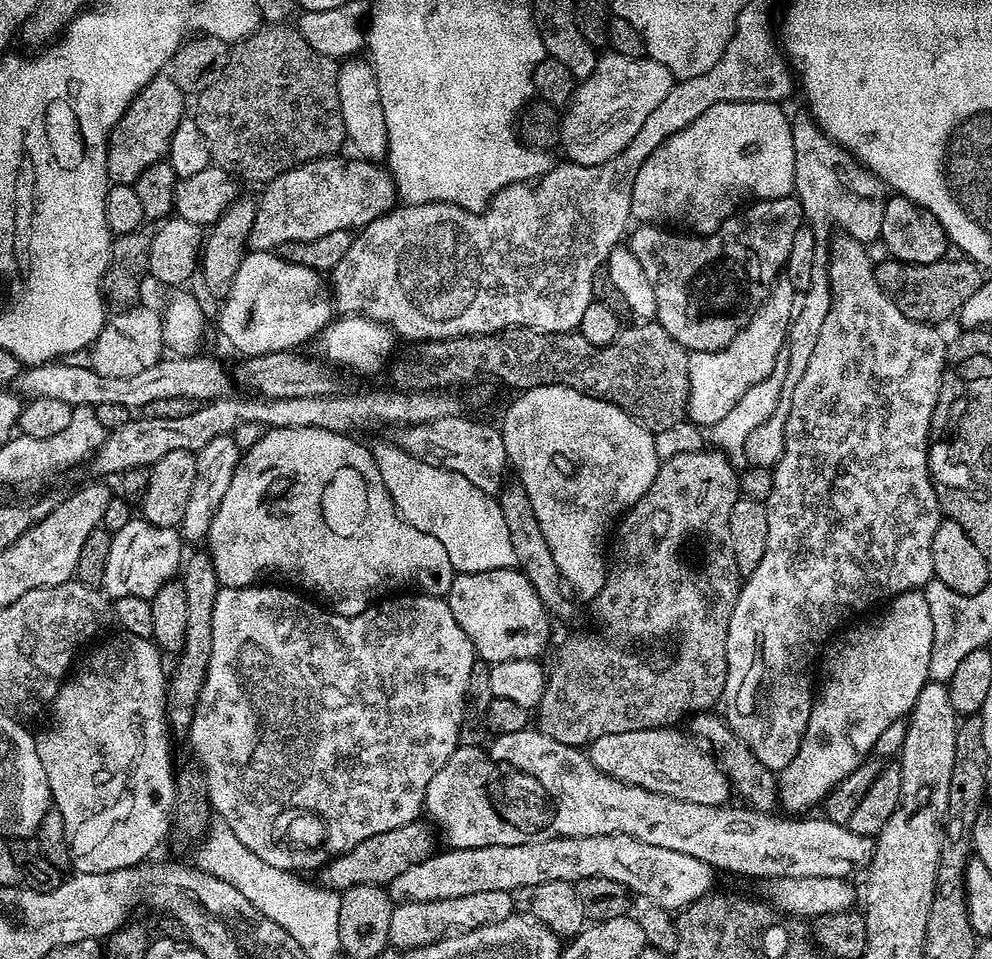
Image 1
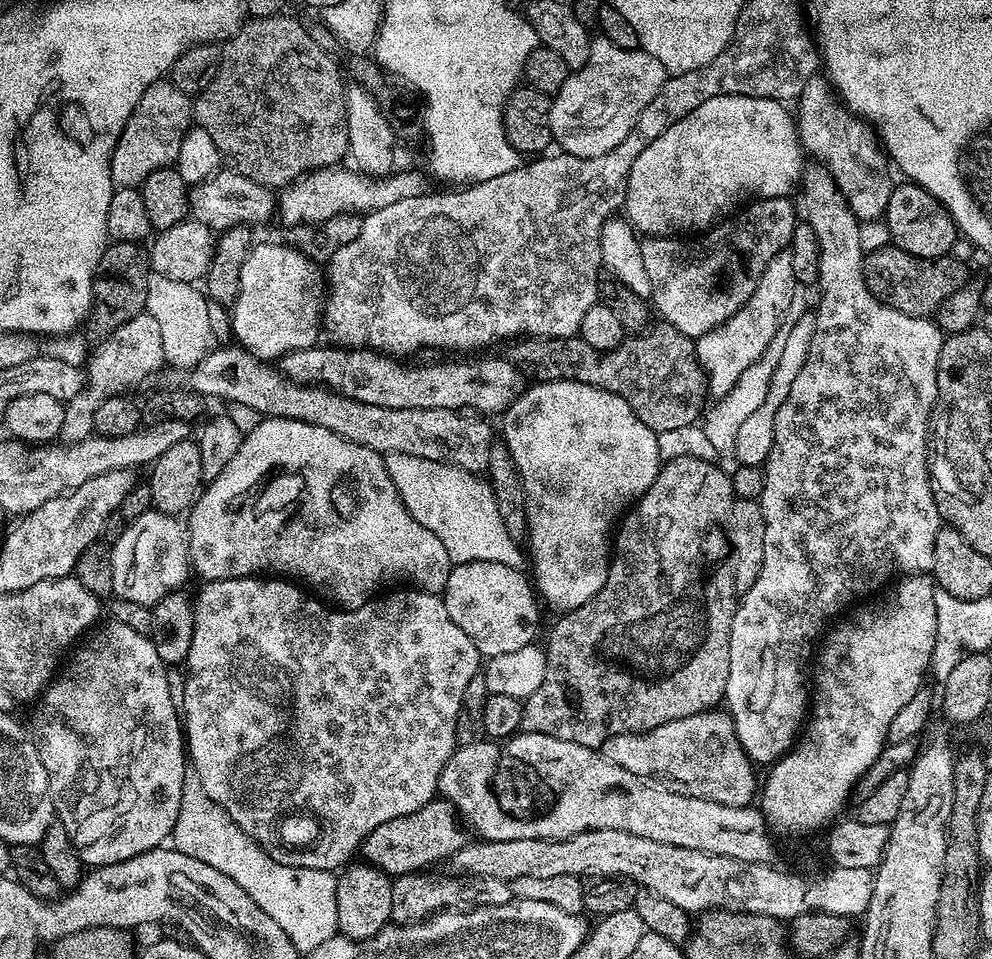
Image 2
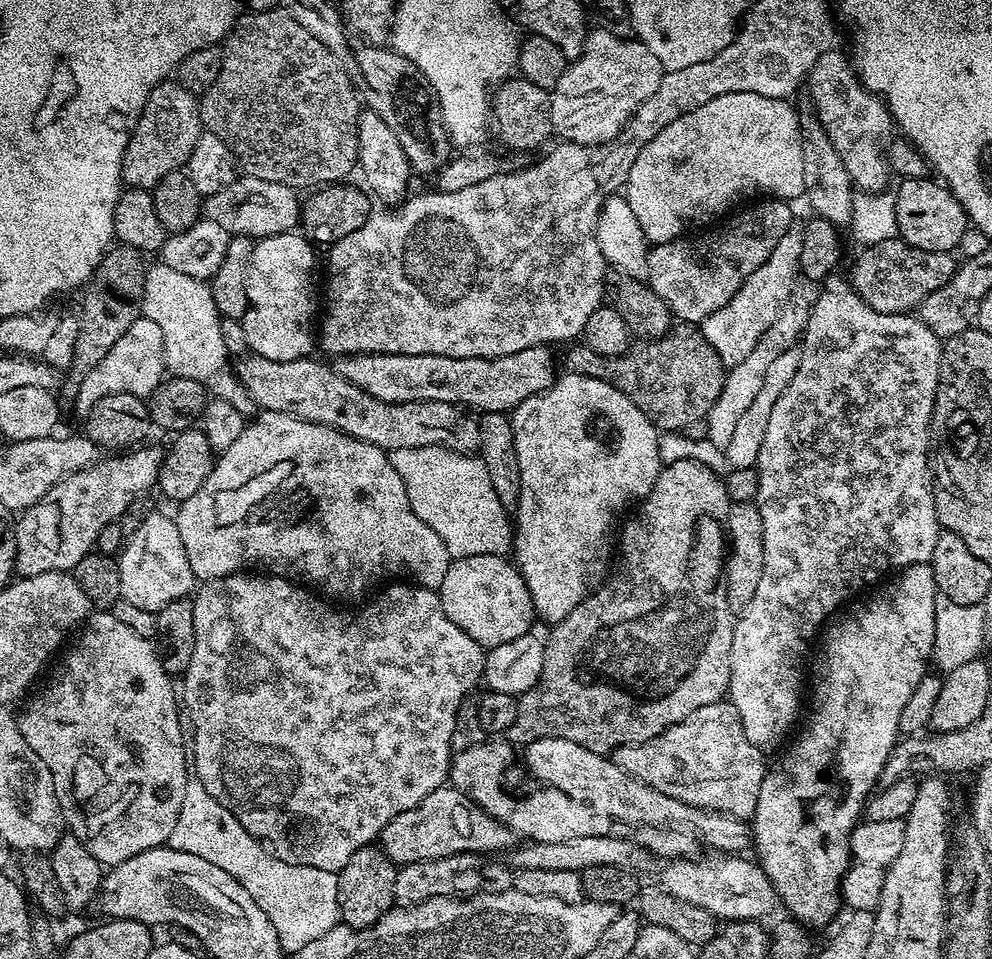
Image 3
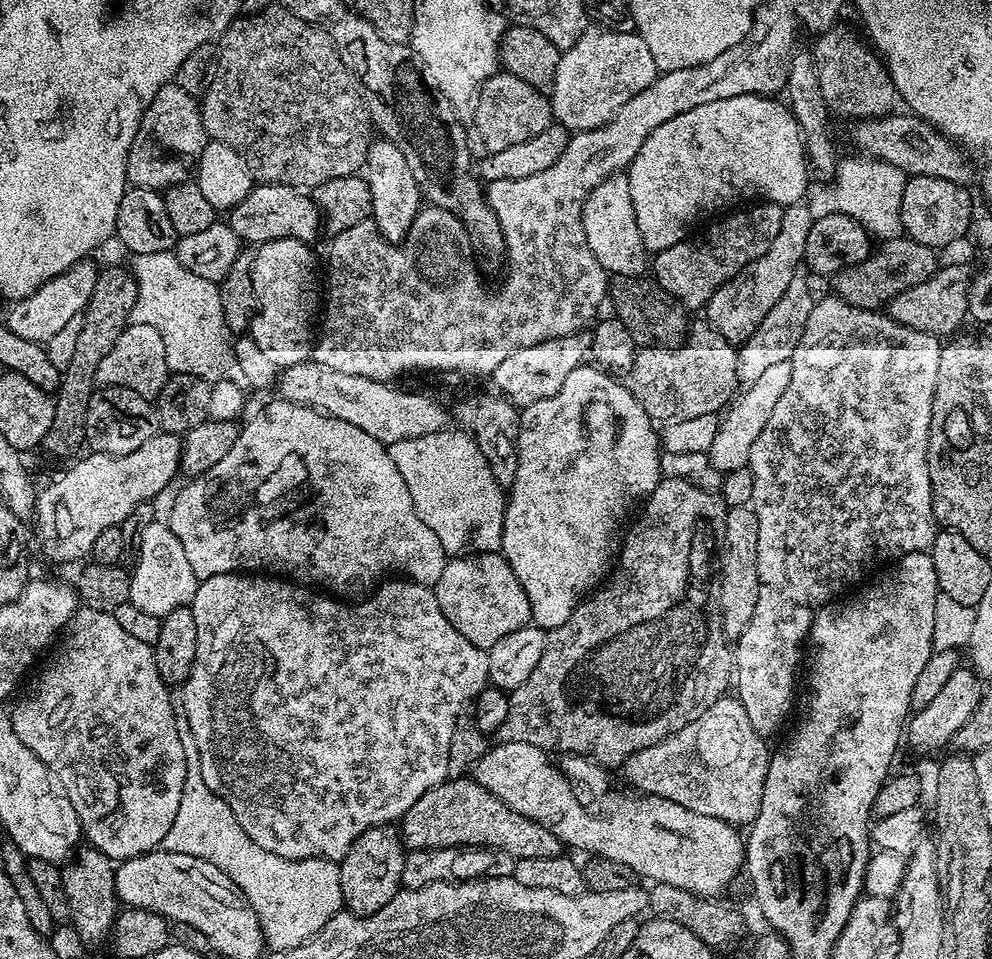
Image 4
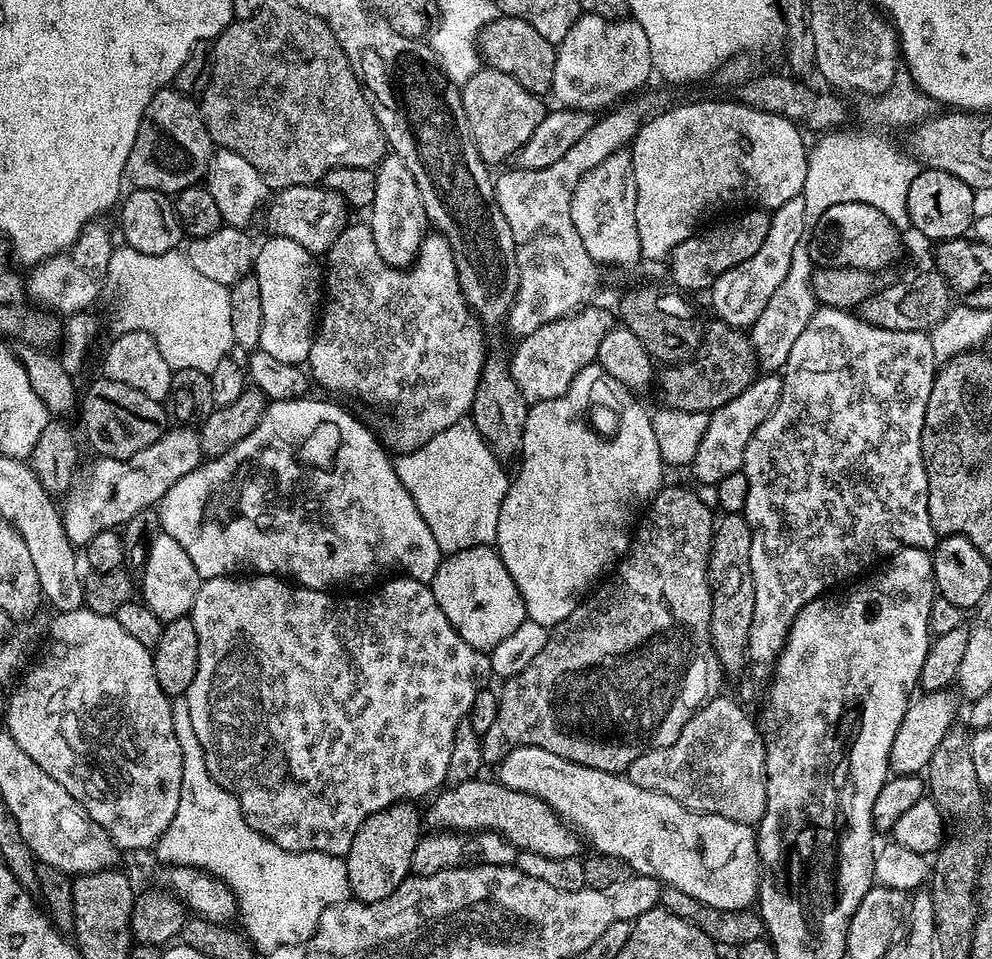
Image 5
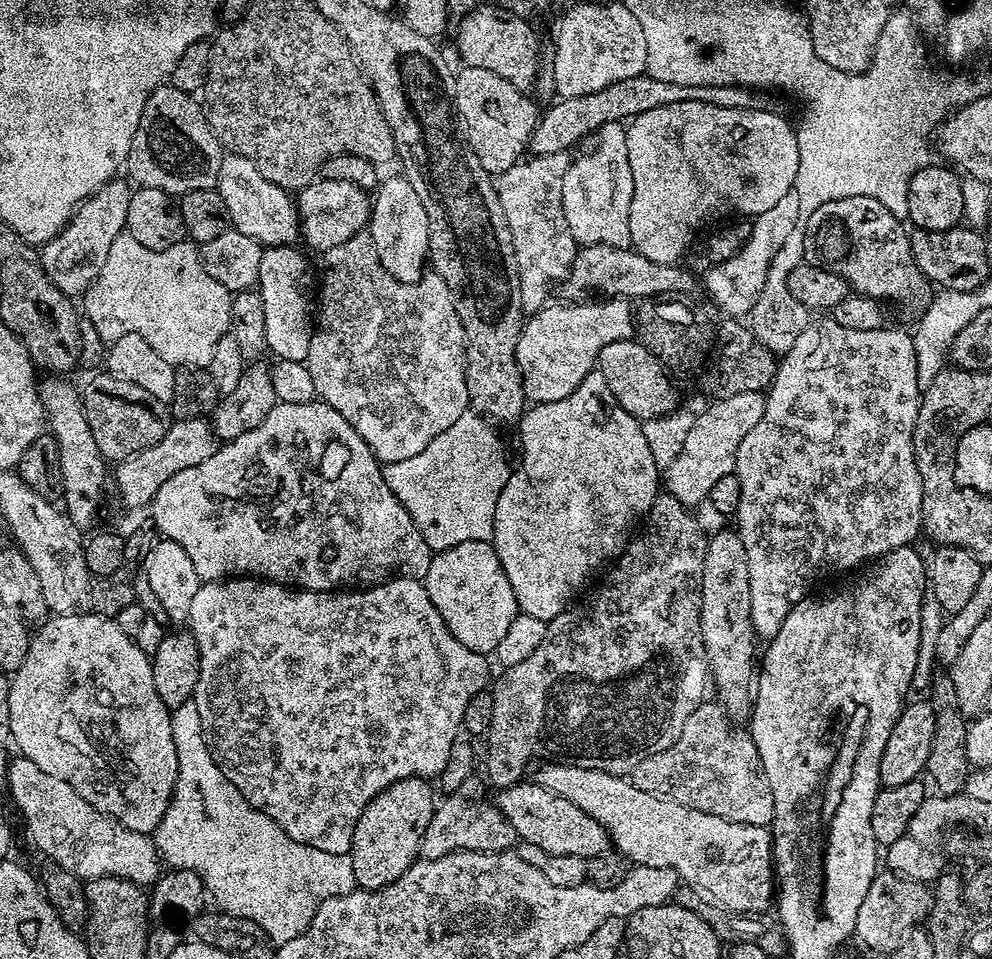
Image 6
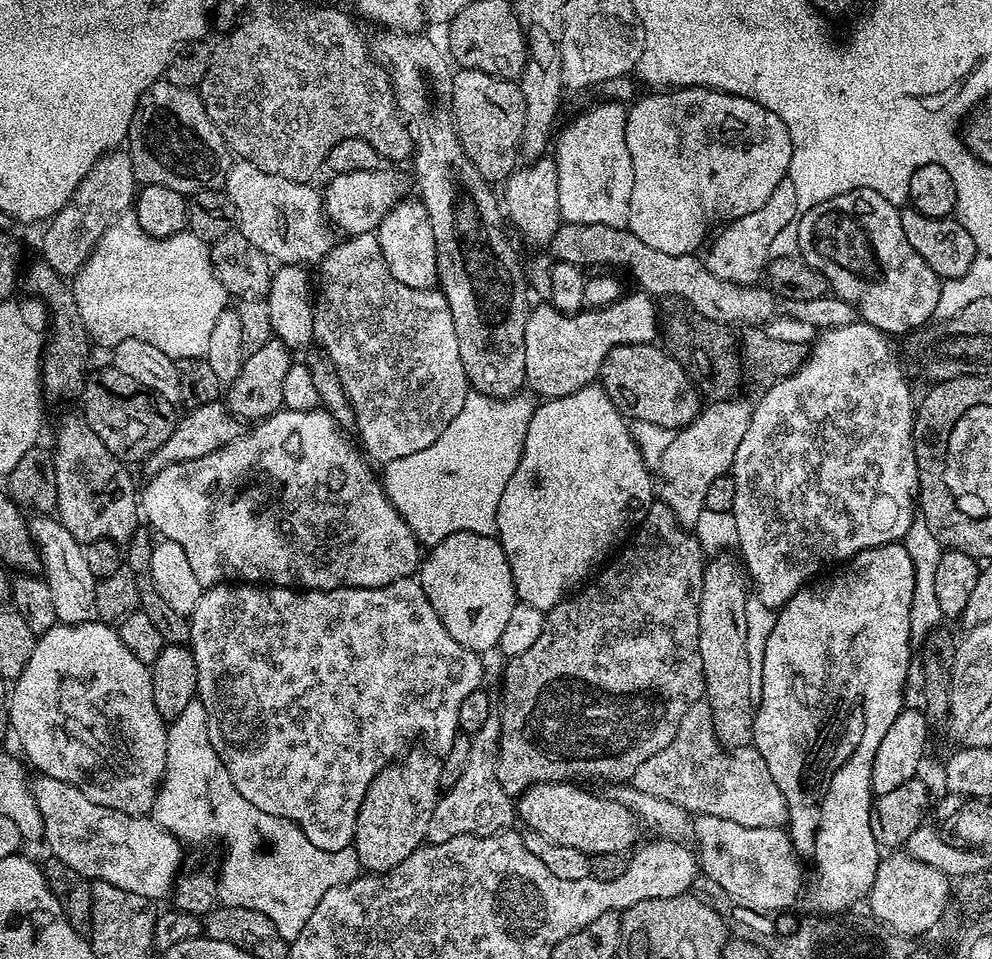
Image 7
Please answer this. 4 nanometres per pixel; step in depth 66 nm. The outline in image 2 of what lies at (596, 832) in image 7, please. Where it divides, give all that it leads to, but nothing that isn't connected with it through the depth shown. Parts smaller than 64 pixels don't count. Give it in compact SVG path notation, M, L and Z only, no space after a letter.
M433 798L426 806L414 810L414 814L402 814L402 818L390 818L390 822L382 822L360 845L359 855L363 863L371 864L389 878L410 876L423 873L431 864L451 861L458 850L466 843L465 825L452 803L443 798Z

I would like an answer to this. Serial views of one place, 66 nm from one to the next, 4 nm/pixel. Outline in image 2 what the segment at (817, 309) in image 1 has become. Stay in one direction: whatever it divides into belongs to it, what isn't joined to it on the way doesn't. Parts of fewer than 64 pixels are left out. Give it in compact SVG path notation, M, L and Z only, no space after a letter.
M808 310L793 322L792 329L788 333L787 331L783 333L785 336L784 340L782 336L780 344L778 366L772 371L770 390L766 390L766 399L762 402L762 406L758 406L758 410L754 410L754 414L750 414L750 418L746 418L746 422L742 422L742 427L738 430L738 439L734 442L736 451L734 460L737 465L745 464L759 468L768 459L774 442L774 418L782 402L786 402L786 394L790 394L790 386L794 386L794 378L798 378L802 366L806 366L806 354L810 350L810 338L814 338L815 325L816 313Z

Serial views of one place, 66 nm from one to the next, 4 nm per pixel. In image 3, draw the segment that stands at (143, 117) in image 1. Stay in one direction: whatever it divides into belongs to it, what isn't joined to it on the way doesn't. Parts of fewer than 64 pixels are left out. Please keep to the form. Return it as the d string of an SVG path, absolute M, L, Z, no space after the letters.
M175 79L164 80L148 96L146 106L128 137L124 165L120 171L123 183L130 188L155 188L166 174L181 171L187 165L201 133L199 99Z

